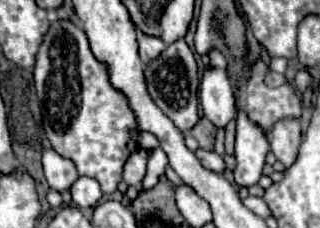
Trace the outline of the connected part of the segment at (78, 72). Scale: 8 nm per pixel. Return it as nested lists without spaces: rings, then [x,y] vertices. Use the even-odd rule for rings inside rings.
[[[69,19],[53,21],[39,47],[33,77],[35,77],[37,97],[41,103],[43,129],[45,129],[45,135],[51,143],[51,147],[61,157],[73,161],[79,175],[97,179],[103,193],[113,193],[117,189],[117,185],[123,181],[125,161],[129,159],[131,153],[135,153],[139,149],[139,143],[137,143],[139,127],[137,127],[135,113],[131,111],[131,107],[127,103],[127,97],[109,83],[109,73],[107,73],[105,63],[97,61],[95,55],[91,53],[85,31],[79,29],[75,23],[71,23]]]

